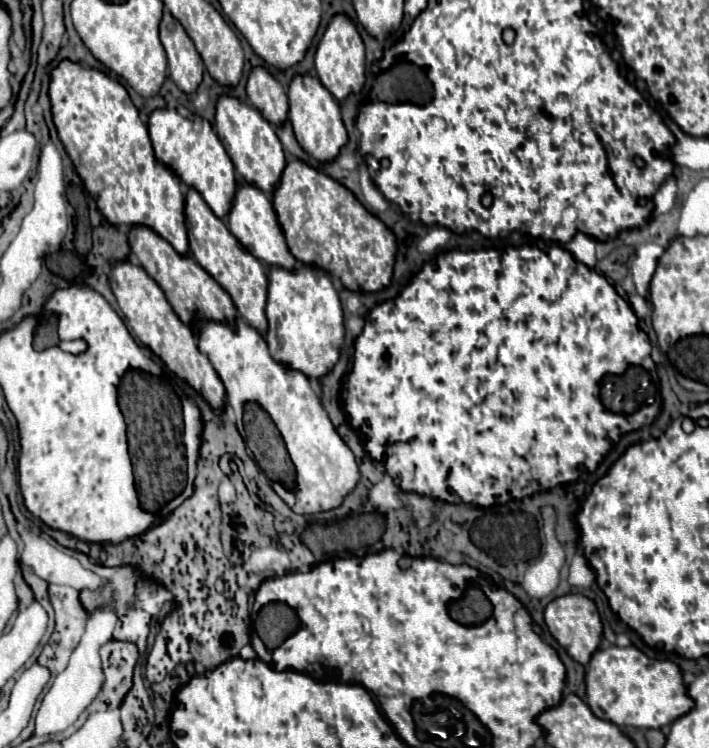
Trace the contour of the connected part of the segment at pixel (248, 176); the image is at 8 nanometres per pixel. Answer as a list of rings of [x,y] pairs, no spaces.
[[[220,96],[216,102],[216,134],[228,156],[232,158],[236,172],[248,182],[258,186],[264,192],[274,190],[280,180],[280,174],[286,166],[282,144],[274,132],[274,126],[264,120],[264,116],[250,104],[234,98],[234,96]]]

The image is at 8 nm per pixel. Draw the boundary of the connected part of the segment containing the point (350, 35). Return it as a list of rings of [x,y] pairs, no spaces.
[[[336,14],[328,22],[316,54],[314,54],[314,66],[318,72],[320,82],[332,92],[336,100],[344,100],[350,92],[358,92],[364,84],[364,42],[354,26],[354,22],[346,14]]]

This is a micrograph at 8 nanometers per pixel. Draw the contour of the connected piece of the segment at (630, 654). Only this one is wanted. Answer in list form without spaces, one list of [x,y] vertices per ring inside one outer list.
[[[634,646],[596,650],[586,670],[586,702],[594,716],[616,726],[662,728],[692,710],[692,698],[682,682],[680,668],[668,660],[652,660]]]

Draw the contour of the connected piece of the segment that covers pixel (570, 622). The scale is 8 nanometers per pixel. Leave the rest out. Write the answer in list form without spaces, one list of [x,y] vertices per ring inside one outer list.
[[[566,594],[560,598],[554,598],[546,610],[544,610],[544,622],[548,632],[554,636],[554,640],[580,664],[588,664],[592,652],[598,648],[602,640],[602,622],[598,616],[598,610],[592,600],[588,600],[582,594]]]

